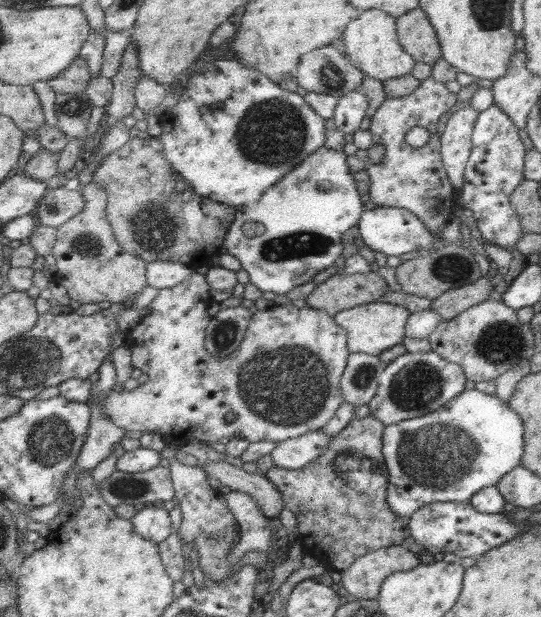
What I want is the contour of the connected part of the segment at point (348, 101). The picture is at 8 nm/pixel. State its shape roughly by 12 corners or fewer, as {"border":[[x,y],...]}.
{"border":[[363,90],[341,98],[334,121],[345,134],[361,130],[369,113]]}

